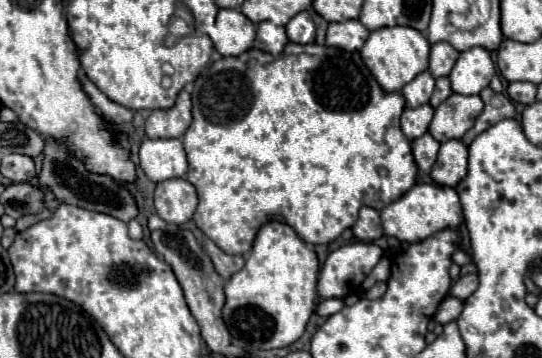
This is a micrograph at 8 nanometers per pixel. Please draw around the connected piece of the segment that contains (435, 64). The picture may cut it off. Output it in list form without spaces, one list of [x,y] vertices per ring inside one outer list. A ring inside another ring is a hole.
[[[435,42],[431,44],[431,54],[429,54],[429,72],[433,78],[449,76],[459,52],[449,44],[449,42]]]

